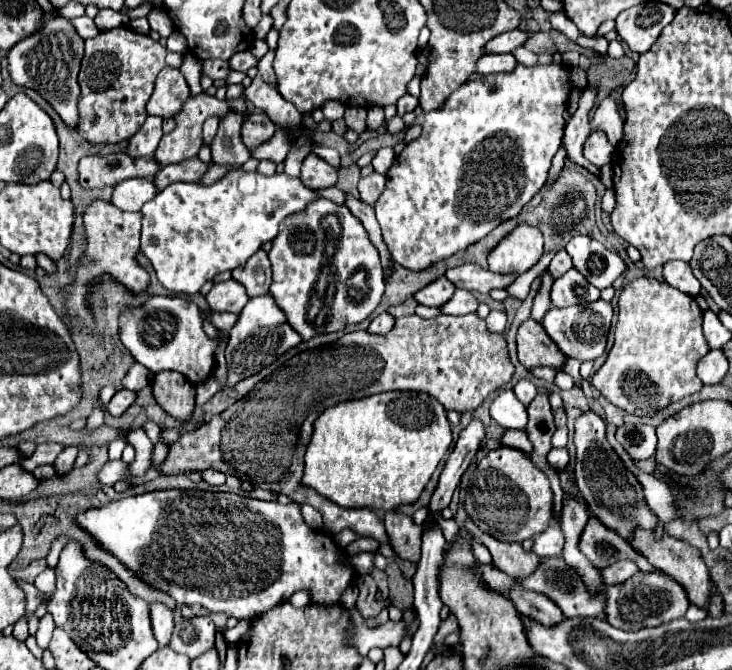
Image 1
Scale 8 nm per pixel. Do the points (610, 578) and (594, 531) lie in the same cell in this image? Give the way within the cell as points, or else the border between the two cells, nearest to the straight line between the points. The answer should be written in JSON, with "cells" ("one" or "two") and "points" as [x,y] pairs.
{"cells":"two","points":[[601,571],[607,568],[607,566],[610,566],[611,564],[618,562],[619,560],[632,560],[637,564]]}

